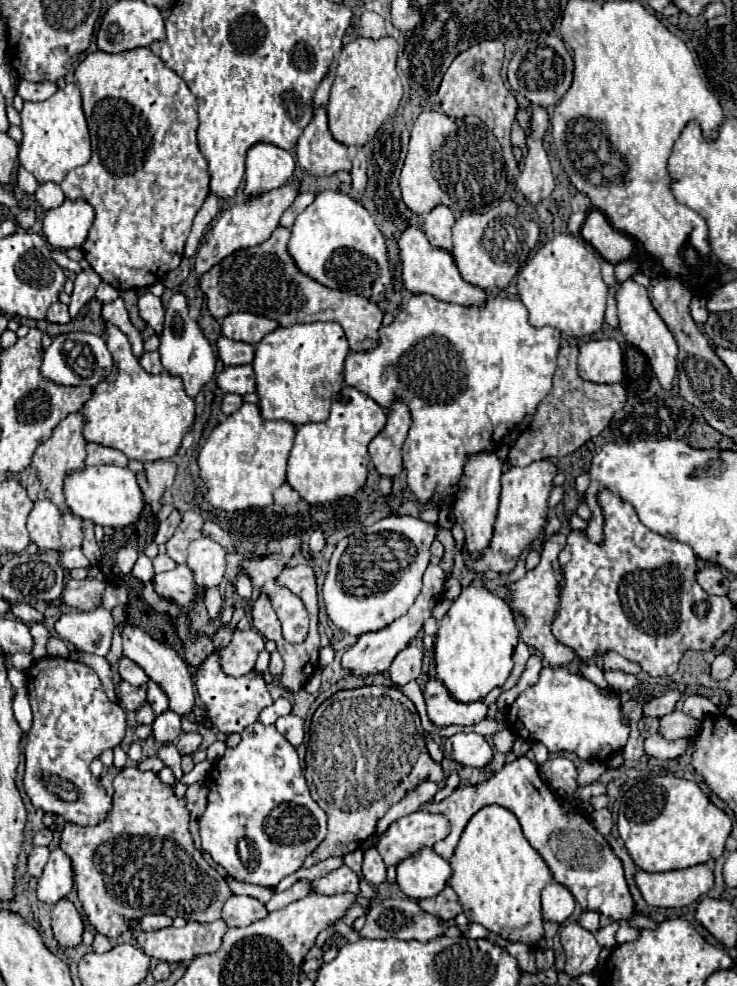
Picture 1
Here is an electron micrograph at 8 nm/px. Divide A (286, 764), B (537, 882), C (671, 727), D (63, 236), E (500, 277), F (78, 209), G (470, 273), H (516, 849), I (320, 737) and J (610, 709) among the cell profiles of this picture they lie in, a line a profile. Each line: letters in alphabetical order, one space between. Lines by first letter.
A
B H
C
D F
E G
I
J

